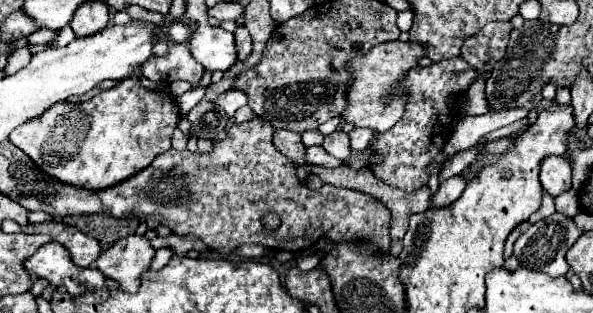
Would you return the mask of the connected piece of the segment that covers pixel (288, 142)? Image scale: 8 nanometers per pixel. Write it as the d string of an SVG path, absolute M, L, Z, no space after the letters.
M276 130L274 132L274 146L286 154L294 164L304 166L306 158L304 158L304 144L300 142L300 134L298 132L290 132L290 130Z

